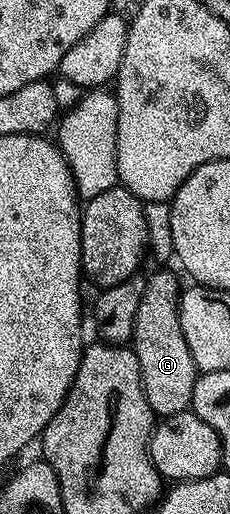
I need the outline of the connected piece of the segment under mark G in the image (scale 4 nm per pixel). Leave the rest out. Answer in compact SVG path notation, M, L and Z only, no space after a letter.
M157 273L153 278L150 276L145 283L143 299L139 299L139 315L135 315L135 331L131 348L139 359L145 398L158 418L184 413L192 406L195 383L199 376L195 359L191 359L191 351L187 347L187 339L183 339L183 331L179 327L179 303L182 288L182 282L177 282L177 277L173 273Z

